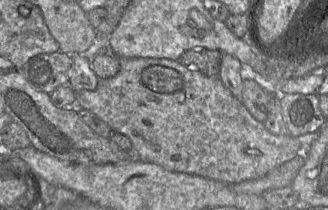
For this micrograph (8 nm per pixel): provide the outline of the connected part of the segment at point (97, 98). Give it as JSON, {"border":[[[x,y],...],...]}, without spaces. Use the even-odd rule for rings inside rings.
{"border":[[[119,57],[119,63],[119,72],[113,77],[100,79],[95,90],[81,90],[80,92],[76,92],[77,99],[75,107],[90,110],[102,121],[107,123],[113,131],[117,131],[123,135],[126,135],[132,142],[132,151],[134,152],[135,158],[160,165],[170,171],[199,175],[221,181],[226,184],[236,184],[243,181],[260,178],[281,164],[292,160],[298,155],[298,153],[306,152],[302,151],[301,143],[298,141],[297,137],[293,137],[290,134],[272,134],[263,123],[256,120],[250,114],[242,102],[237,99],[227,87],[225,87],[218,76],[207,76],[194,67],[186,66],[180,60],[171,60],[167,58]]]}

